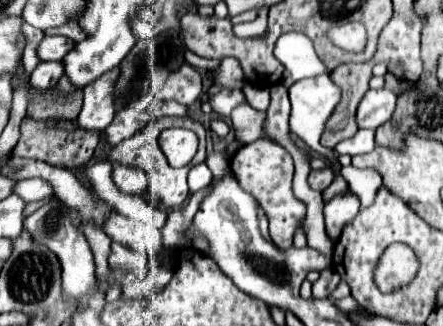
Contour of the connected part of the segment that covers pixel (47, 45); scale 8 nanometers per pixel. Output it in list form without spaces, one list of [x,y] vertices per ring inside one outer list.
[[[43,37],[43,41],[39,43],[39,59],[41,61],[61,61],[71,49],[75,47],[75,43],[67,37]]]

